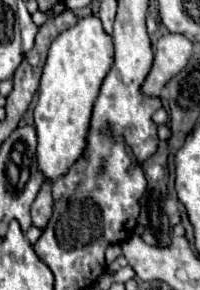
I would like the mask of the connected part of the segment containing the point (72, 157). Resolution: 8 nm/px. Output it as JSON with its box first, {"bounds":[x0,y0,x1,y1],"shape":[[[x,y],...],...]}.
{"bounds":[33,16,113,182],"shape":[[[83,16],[83,20],[79,20],[77,26],[61,32],[51,42],[37,92],[37,104],[33,110],[35,130],[37,130],[37,168],[45,176],[45,182],[55,182],[59,176],[67,174],[69,168],[83,156],[83,150],[87,146],[93,102],[99,94],[99,86],[107,76],[111,64],[113,64],[113,40],[109,34],[105,34],[101,20],[97,20],[97,16]]]}

